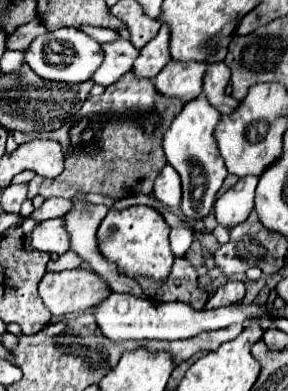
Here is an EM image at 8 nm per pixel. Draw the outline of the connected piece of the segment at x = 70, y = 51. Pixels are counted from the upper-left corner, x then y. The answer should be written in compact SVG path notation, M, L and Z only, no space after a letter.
M60 27L56 31L44 33L36 37L26 51L26 63L44 79L48 81L62 81L62 83L84 83L88 81L94 71L100 67L104 61L104 51L102 45L86 35L84 31L76 27Z

